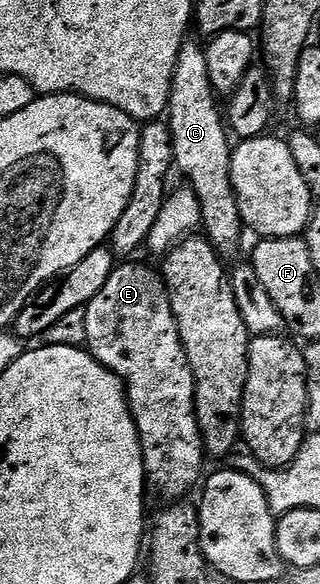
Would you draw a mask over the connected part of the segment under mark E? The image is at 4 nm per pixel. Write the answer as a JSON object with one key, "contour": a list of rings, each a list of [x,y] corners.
{"contour":[[[127,260],[116,265],[105,288],[101,288],[101,292],[97,292],[97,296],[93,296],[85,308],[86,349],[102,366],[119,377],[127,391],[127,405],[131,407],[143,449],[146,485],[150,489],[152,486],[161,497],[167,498],[163,500],[183,500],[195,485],[200,485],[199,477],[203,474],[205,459],[203,437],[195,415],[195,377],[183,347],[177,320],[173,316],[162,273],[156,267],[154,270],[151,266],[142,266],[135,261]]]}

